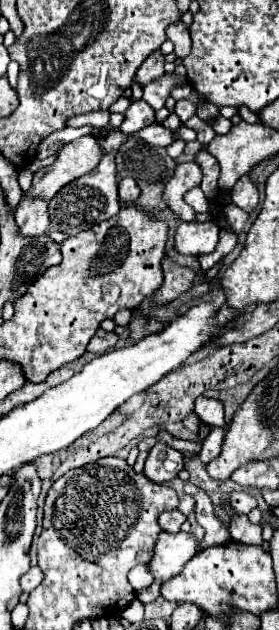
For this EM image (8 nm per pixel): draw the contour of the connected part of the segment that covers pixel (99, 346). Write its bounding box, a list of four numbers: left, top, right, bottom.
[86,329,118,355]

